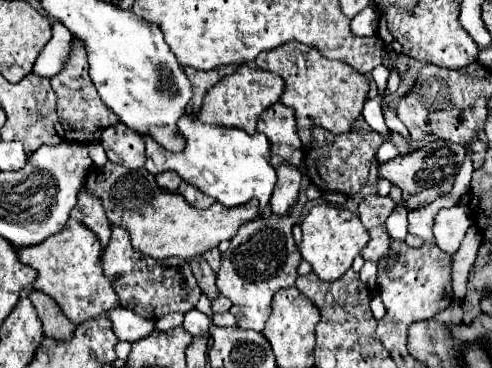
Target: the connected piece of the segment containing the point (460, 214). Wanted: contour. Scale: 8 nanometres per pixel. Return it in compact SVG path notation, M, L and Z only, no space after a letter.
M453 206L449 210L439 210L433 224L433 236L435 244L453 256L467 232L467 228L473 224L471 210L467 206Z

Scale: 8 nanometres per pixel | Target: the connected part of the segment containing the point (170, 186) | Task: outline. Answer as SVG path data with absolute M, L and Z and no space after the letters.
M161 172L161 174L157 174L155 178L157 178L157 186L159 186L159 190L163 190L163 192L165 192L165 190L175 192L177 186L179 186L179 182L181 182L179 174L175 174L175 172Z

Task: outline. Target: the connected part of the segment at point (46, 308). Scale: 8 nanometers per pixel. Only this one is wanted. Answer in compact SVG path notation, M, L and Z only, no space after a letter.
M29 290L27 298L33 302L41 322L43 322L43 332L45 336L57 338L57 340L69 340L71 332L75 330L75 324L71 324L67 320L67 316L61 312L61 308L51 300L51 296L37 292L37 290Z

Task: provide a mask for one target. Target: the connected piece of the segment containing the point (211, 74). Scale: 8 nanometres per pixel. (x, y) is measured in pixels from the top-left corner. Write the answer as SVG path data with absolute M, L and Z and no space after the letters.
M221 66L221 68L215 68L215 70L209 70L209 72L199 72L195 68L185 68L185 74L187 78L191 80L193 84L193 98L191 98L191 104L193 104L193 114L199 112L201 108L201 102L207 94L207 90L213 88L215 82L219 82L223 76L229 76L235 72L237 66Z

